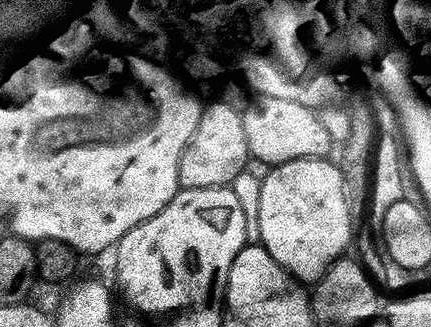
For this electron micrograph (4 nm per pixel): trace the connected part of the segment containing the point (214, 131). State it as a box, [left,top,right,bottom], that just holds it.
[179,99,251,188]

